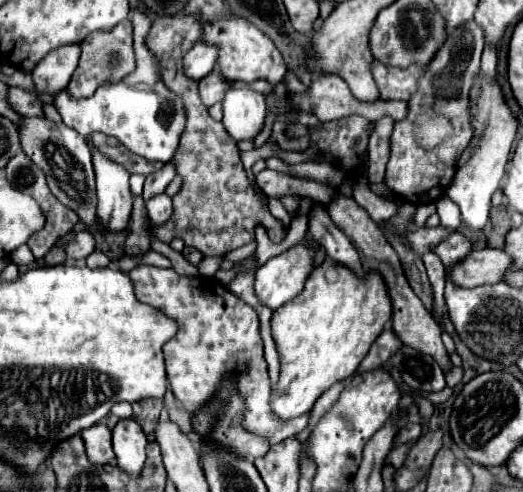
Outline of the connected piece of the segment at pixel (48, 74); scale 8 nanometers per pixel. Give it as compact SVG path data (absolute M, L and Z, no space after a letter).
M65 45L61 49L53 49L41 63L33 69L33 81L35 87L41 93L57 93L59 89L67 87L73 71L77 69L77 61L81 55L79 45Z

